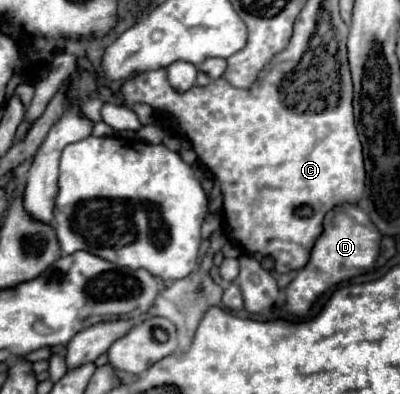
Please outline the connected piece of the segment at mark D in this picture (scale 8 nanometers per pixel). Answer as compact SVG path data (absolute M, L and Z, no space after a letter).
M338 204L324 218L324 232L318 236L308 264L298 272L298 276L286 288L286 306L294 316L308 314L314 300L328 288L360 276L370 270L378 256L380 230L370 222L368 214L356 204Z

